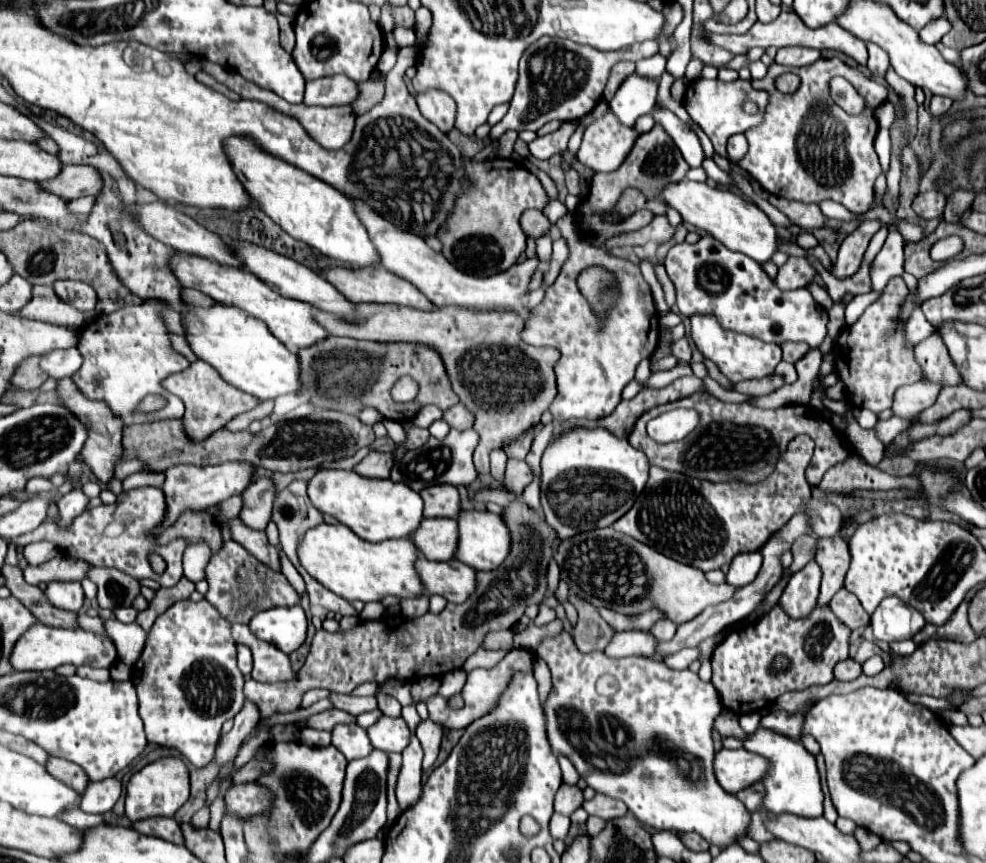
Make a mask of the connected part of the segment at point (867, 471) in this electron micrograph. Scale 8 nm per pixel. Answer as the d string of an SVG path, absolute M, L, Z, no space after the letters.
M851 454L847 462L837 464L831 468L823 482L817 486L823 492L847 492L855 488L869 488L869 490L891 490L897 486L911 486L917 488L917 480L913 476L907 478L893 478L879 468L869 466L861 460L859 454Z

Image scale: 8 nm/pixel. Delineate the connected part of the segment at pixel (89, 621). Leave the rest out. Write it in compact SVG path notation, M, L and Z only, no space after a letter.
M79 614L79 616L77 616L77 624L79 624L79 628L89 630L89 632L99 632L99 630L103 630L101 618L91 618L91 616L87 616L87 614Z

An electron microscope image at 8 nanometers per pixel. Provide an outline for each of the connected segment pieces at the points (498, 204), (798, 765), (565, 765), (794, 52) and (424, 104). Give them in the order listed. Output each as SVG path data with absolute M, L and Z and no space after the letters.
M465 158L465 170L473 186L465 198L459 198L459 210L451 214L451 222L439 230L445 258L459 270L475 276L493 276L511 268L525 252L525 232L521 228L521 214L529 208L545 208L549 196L545 194L537 176L533 176L523 162L507 158L489 158L475 162Z
M759 728L753 734L749 734L743 746L749 752L755 752L769 760L769 770L763 776L765 796L763 796L761 810L765 810L769 816L779 816L779 814L795 814L803 818L823 816L823 792L819 786L815 756L809 754L799 740Z
M559 756L559 764L561 764L561 770L563 770L563 782L565 784L575 784L579 780L579 774L573 768L573 764L567 758L563 758L563 756Z
M783 48L777 52L775 62L781 66L793 66L793 62L803 60L803 52L819 52L819 50L807 50L807 48Z
M425 90L415 96L423 116L427 116L443 132L449 132L455 124L455 102L447 92Z

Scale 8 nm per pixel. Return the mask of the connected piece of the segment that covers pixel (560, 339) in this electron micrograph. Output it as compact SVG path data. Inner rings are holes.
M571 212L567 218L563 218L563 222L559 222L557 228L561 230L561 236L567 238L571 254L557 280L547 288L545 300L535 306L535 318L525 322L523 340L535 346L553 346L561 352L561 358L555 364L559 392L549 410L555 418L555 424L569 418L597 420L605 418L617 408L623 388L635 378L637 364L655 352L659 344L659 314L653 304L651 288L643 280L639 266L631 264L629 260L615 258L603 248L587 246L587 242L575 234L575 218ZM587 266L605 266L617 276L621 286L621 296L615 308L607 312L605 322L597 320L575 282L579 272Z

